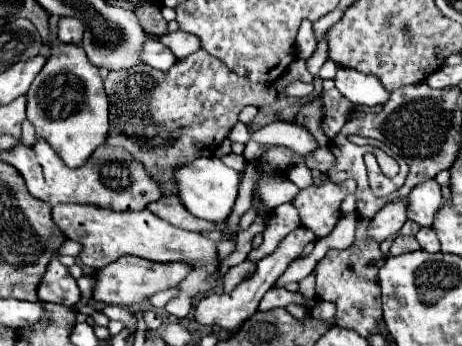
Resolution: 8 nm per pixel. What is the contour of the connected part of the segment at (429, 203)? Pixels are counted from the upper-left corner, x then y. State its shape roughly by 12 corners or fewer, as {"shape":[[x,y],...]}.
{"shape":[[428,179],[410,191],[408,219],[432,225],[442,203],[440,185]]}

